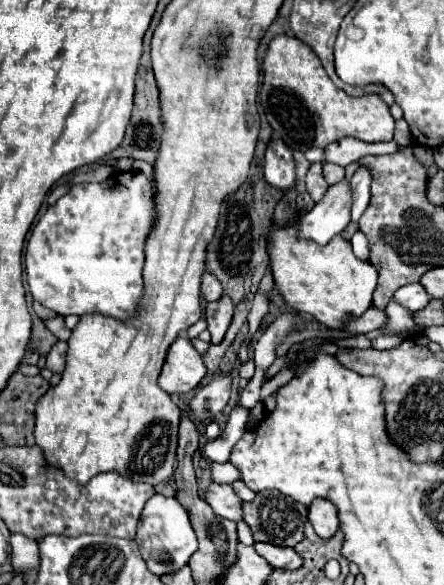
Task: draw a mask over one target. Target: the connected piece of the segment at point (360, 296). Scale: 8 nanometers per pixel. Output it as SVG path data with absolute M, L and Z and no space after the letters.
M273 226L269 236L271 270L275 286L289 306L297 312L311 314L317 322L331 330L343 330L349 318L361 316L371 308L371 298L377 286L377 270L351 252L351 244L335 236L325 246L297 238L297 226Z

